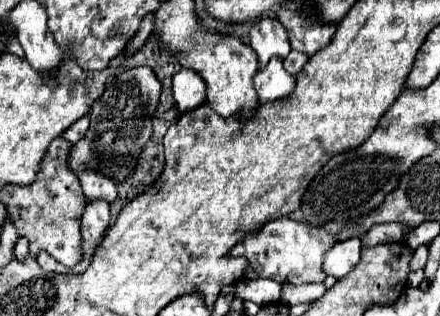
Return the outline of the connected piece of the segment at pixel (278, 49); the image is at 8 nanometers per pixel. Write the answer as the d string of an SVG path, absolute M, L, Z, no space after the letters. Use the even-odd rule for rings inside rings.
M265 18L255 28L251 28L249 46L255 50L255 54L259 58L259 68L265 68L265 64L273 56L285 60L285 56L291 50L283 24L279 20L271 20L271 18Z

